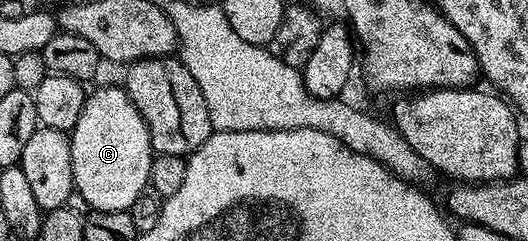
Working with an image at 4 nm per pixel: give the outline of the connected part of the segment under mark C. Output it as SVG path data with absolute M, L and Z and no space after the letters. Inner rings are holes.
M120 84L105 85L86 96L79 123L71 130L73 187L93 211L127 211L149 185L155 154L143 115Z

